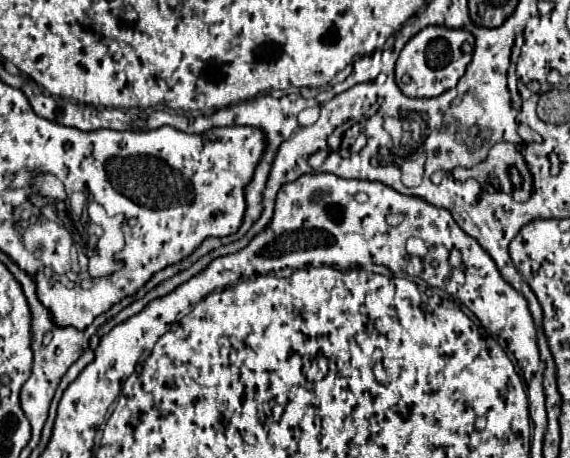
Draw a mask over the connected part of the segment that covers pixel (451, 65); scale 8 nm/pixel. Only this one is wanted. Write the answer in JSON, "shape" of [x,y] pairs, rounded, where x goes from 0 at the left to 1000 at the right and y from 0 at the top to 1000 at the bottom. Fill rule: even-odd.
{"shape":[[[784,57],[742,61],[711,96],[711,105],[700,118],[693,144],[696,188],[711,210],[721,214],[760,214],[788,192],[798,192],[805,170],[816,162],[819,140],[826,135],[830,100],[833,79],[812,61],[784,61]]]}

